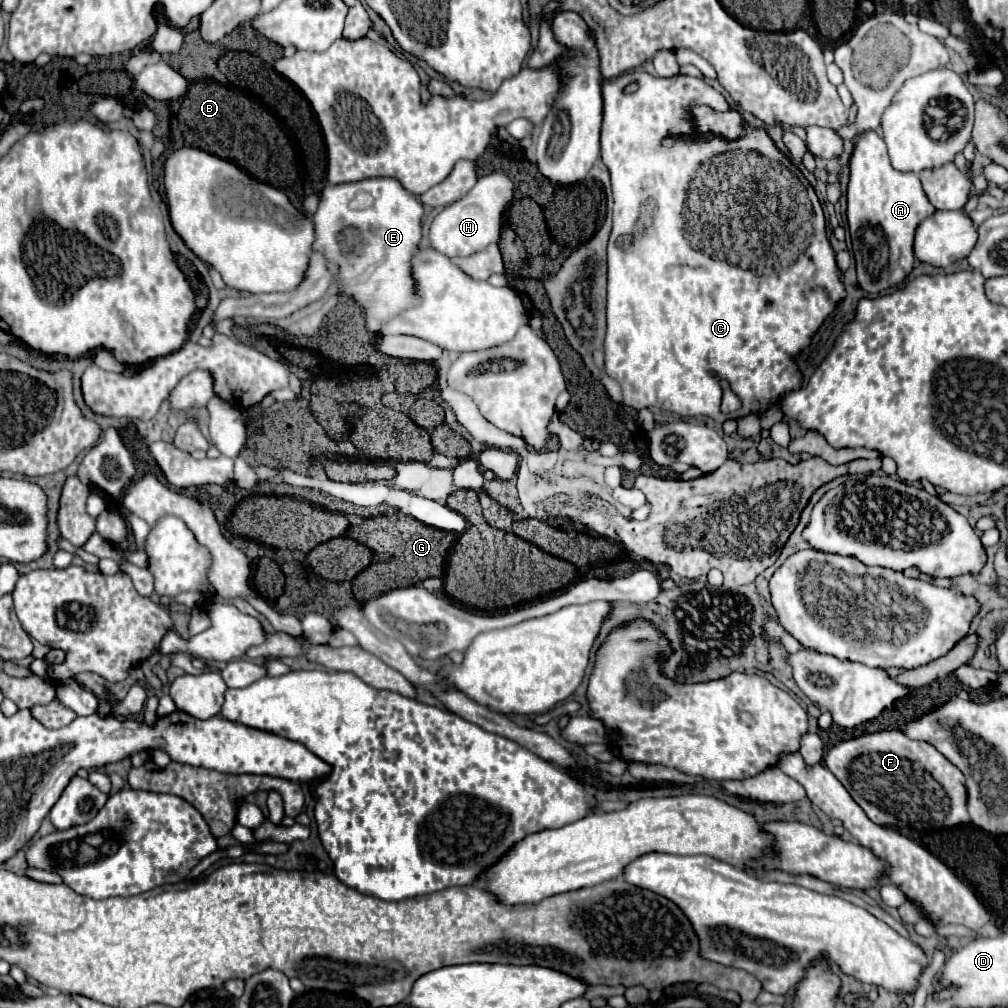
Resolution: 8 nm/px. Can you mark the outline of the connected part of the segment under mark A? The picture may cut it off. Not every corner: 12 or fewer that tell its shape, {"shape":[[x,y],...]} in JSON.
{"shape":[[875,131],[849,159],[847,221],[865,293],[913,269],[935,213]]}

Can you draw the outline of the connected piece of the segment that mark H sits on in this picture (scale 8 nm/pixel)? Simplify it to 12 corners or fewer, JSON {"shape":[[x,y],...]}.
{"shape":[[507,175],[479,177],[429,227],[447,257],[497,243],[513,201]]}

